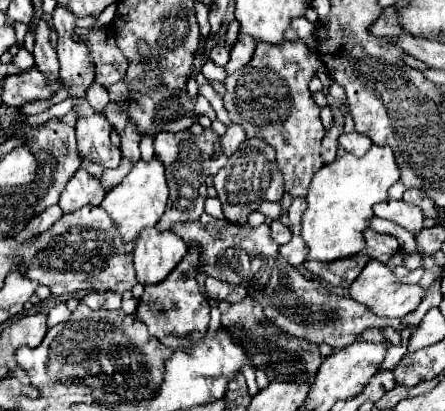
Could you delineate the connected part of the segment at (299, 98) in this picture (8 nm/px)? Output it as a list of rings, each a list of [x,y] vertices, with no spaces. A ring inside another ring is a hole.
[[[301,39],[283,41],[281,45],[261,41],[247,67],[249,69],[239,69],[227,77],[227,93],[223,95],[225,109],[231,121],[243,127],[247,139],[257,137],[275,149],[285,191],[291,197],[305,197],[311,177],[323,167],[321,139],[325,137],[325,129],[319,119],[321,107],[313,101],[307,87],[317,67],[321,67],[321,61],[315,55],[313,63]]]

